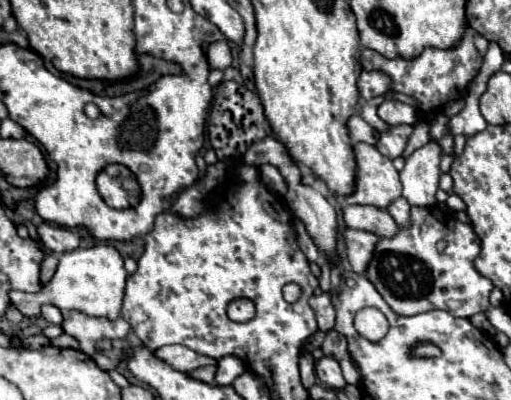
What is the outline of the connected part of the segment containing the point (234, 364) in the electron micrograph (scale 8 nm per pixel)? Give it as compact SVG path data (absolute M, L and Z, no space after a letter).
M228 355L218 360L218 372L216 372L216 384L232 384L240 372L244 372L246 366L237 356Z

